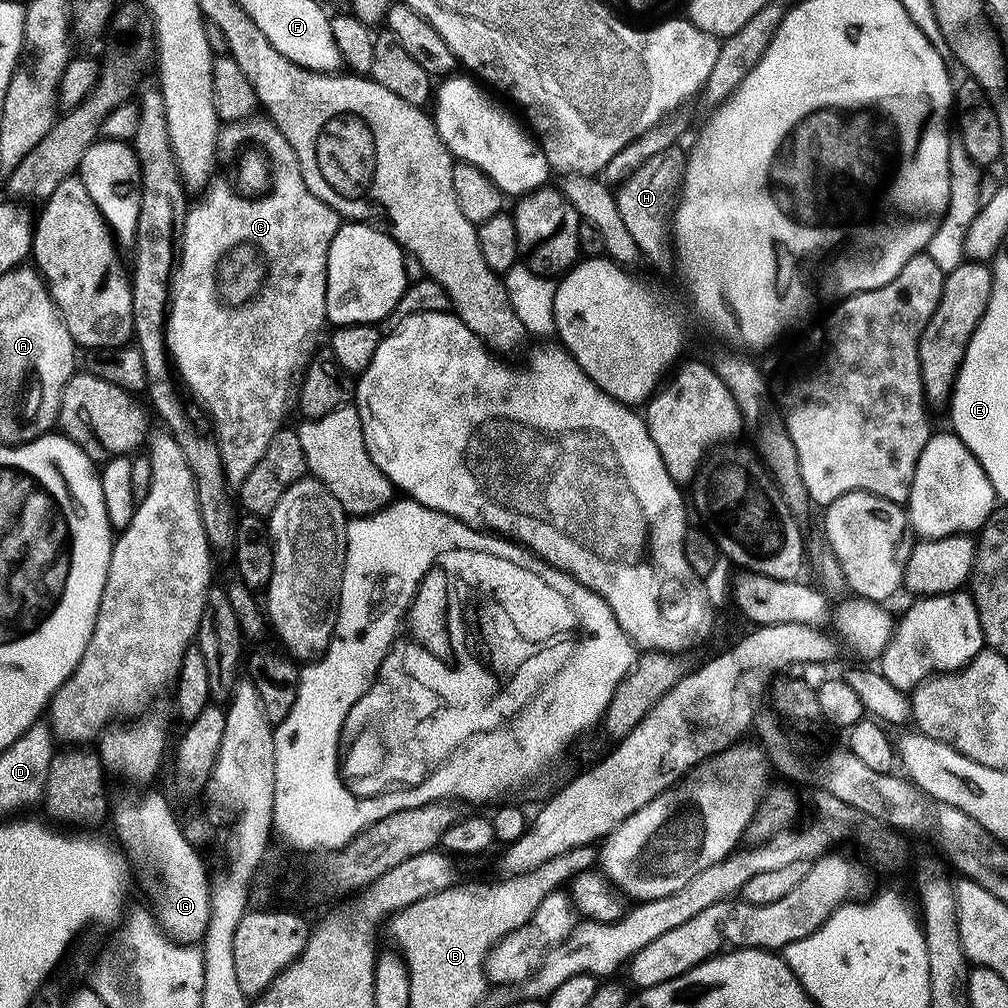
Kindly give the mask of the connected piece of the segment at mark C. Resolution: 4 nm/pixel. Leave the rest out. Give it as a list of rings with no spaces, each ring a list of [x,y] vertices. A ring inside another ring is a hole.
[[[264,118],[256,119],[228,122],[221,127],[216,137],[219,163],[226,166],[226,158],[230,158],[227,167],[238,174],[238,166],[242,166],[246,156],[234,154],[232,148],[246,136],[256,134],[256,138],[268,142],[276,166],[262,160],[266,183],[261,196],[243,196],[244,192],[240,190],[230,194],[230,190],[226,192],[226,182],[218,182],[216,174],[208,182],[204,194],[208,196],[189,207],[178,244],[178,263],[172,277],[166,325],[173,365],[183,387],[204,409],[214,429],[222,454],[224,477],[232,486],[239,486],[250,474],[275,433],[281,429],[290,400],[293,401],[296,394],[298,377],[310,353],[317,347],[316,335],[326,328],[328,255],[330,242],[334,242],[334,234],[342,223],[341,216],[317,196],[306,208],[286,204],[284,182],[294,182],[294,176],[298,176],[299,168],[294,168],[298,154],[294,154],[294,146],[286,142],[275,124]]]

